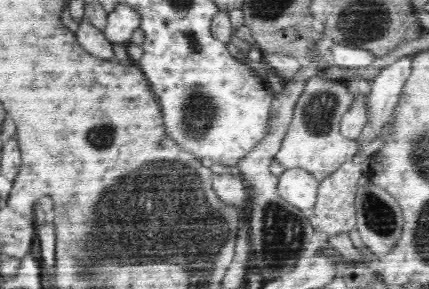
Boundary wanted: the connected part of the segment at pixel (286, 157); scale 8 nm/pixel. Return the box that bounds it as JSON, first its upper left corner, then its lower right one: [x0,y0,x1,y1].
[274,74,357,182]

